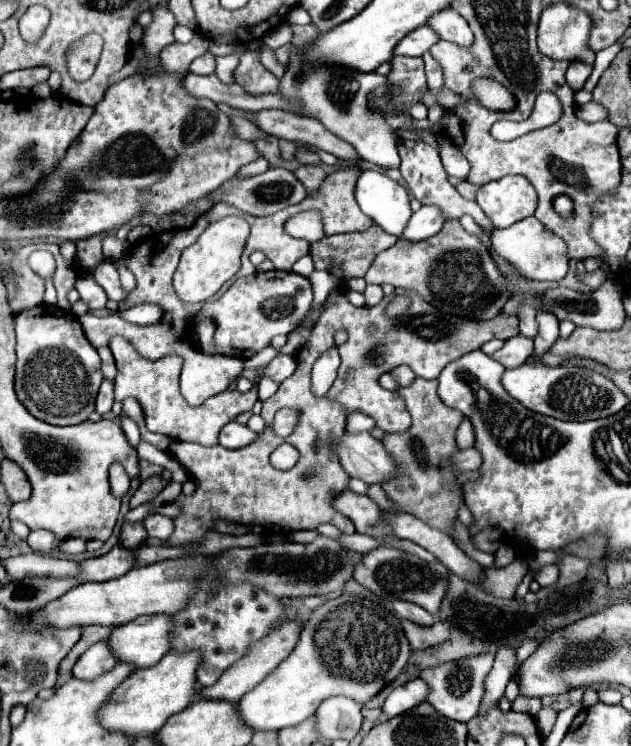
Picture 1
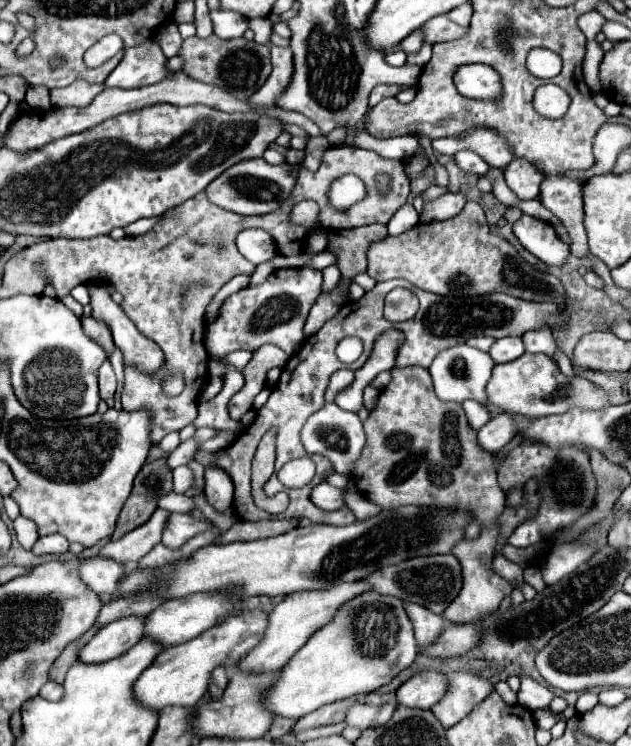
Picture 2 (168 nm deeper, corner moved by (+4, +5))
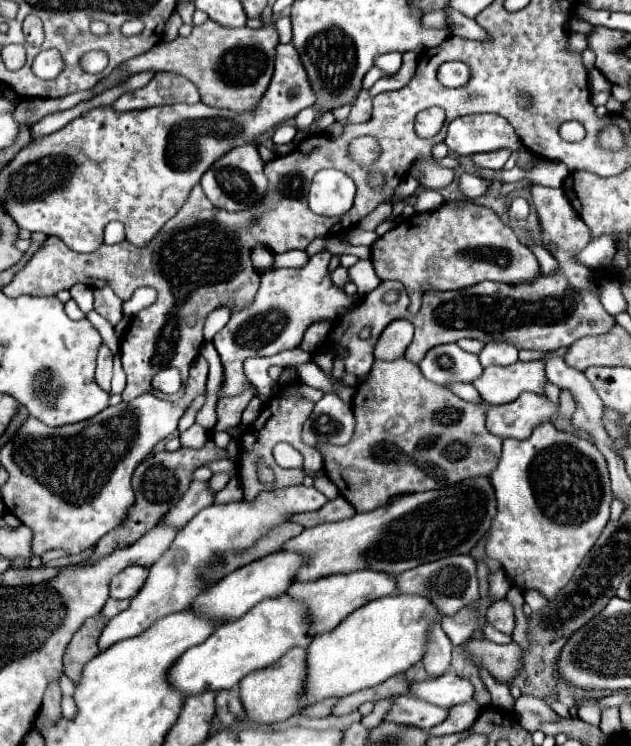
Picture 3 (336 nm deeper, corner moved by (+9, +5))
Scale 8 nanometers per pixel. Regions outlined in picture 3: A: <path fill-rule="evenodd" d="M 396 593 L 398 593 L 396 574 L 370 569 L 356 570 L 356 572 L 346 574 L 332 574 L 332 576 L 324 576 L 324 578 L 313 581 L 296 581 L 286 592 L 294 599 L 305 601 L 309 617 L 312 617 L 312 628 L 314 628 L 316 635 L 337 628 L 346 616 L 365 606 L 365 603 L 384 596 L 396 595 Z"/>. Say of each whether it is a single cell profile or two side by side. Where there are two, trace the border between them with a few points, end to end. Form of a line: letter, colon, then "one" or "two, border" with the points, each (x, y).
A: one

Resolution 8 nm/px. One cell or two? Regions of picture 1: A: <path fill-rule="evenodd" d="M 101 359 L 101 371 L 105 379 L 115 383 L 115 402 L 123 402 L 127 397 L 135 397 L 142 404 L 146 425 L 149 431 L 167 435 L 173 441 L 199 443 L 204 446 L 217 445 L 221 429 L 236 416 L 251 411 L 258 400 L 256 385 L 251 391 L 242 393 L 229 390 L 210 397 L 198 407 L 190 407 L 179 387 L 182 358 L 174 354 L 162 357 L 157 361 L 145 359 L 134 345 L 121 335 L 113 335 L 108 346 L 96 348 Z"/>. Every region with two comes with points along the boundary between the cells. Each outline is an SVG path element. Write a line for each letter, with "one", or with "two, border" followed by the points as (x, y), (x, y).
A: two, border (108, 346), (115, 360), (116, 373), (113, 380)

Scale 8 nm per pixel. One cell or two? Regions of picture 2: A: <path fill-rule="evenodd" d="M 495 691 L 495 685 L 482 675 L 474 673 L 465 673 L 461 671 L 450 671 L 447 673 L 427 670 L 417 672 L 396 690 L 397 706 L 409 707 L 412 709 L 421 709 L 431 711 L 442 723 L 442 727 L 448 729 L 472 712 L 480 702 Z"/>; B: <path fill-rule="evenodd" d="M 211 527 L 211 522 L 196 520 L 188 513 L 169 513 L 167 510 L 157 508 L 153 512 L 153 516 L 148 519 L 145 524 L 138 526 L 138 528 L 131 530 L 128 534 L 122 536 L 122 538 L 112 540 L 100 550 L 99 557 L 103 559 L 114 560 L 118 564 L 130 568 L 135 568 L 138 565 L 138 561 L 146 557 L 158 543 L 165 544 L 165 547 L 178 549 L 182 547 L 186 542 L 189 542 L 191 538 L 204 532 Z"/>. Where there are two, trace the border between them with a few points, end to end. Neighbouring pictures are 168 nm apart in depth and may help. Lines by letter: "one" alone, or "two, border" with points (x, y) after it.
A: two, border (445, 673), (445, 692), (431, 710)
B: two, border (169, 513), (162, 527), (161, 542)

